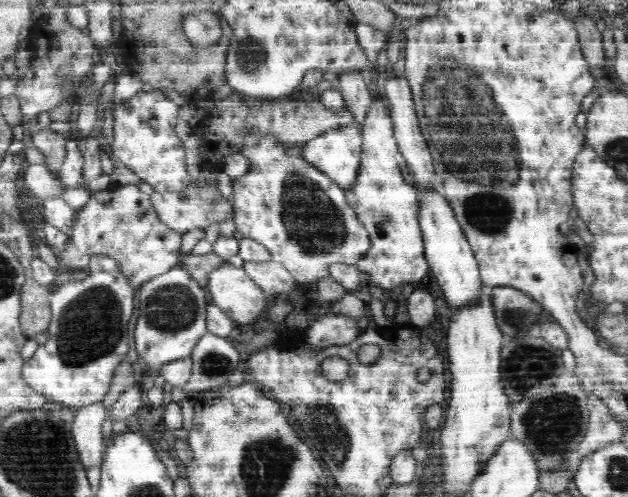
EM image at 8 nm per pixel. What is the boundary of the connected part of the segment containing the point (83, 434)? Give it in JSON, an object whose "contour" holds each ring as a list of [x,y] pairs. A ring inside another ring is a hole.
{"contour":[[[100,402],[86,404],[74,410],[75,419],[71,426],[72,437],[79,453],[78,459],[86,471],[90,466],[101,463],[103,458],[102,423],[106,421],[109,408]]]}

